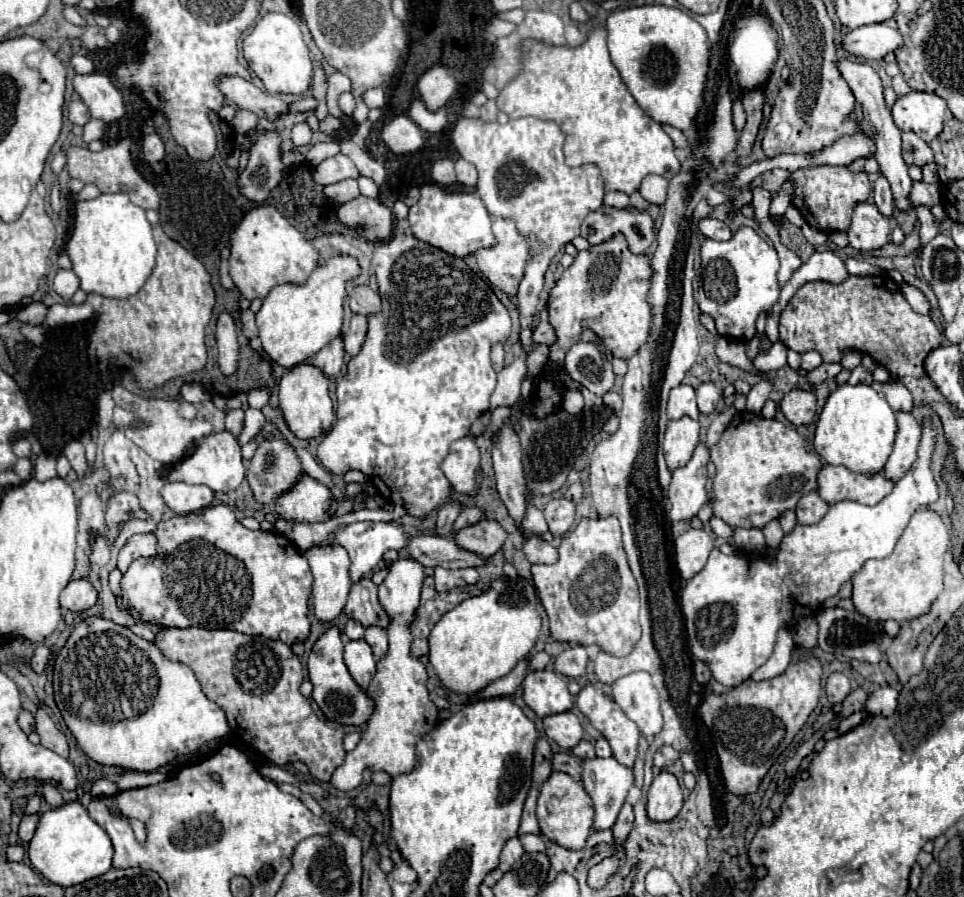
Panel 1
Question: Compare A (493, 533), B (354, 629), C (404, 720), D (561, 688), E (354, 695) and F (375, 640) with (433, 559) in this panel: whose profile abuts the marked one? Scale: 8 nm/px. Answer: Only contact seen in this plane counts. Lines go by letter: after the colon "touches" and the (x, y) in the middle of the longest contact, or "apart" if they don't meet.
A: touches (466, 549)
B: apart
C: touches (416, 561)
D: apart
E: apart
F: apart

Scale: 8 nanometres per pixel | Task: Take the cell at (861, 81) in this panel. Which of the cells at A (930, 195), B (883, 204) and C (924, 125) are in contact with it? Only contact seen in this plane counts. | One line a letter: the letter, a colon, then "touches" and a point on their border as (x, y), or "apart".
A: touches (909, 194)
B: touches (891, 190)
C: touches (893, 122)

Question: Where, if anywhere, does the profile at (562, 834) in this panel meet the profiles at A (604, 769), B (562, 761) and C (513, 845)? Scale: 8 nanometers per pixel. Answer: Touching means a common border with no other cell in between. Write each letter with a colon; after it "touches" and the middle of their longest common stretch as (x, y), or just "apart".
A: touches (591, 801)
B: touches (568, 774)
C: apart

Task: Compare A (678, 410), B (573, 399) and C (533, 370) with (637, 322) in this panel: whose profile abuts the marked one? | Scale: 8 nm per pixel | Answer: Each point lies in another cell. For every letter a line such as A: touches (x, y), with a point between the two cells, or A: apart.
A: apart
B: touches (563, 398)
C: touches (547, 355)

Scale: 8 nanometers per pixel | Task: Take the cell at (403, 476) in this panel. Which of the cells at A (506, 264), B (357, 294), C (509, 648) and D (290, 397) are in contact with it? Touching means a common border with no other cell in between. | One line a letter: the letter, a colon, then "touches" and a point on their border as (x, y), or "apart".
A: touches (487, 282)
B: touches (381, 303)
C: apart
D: touches (334, 414)

